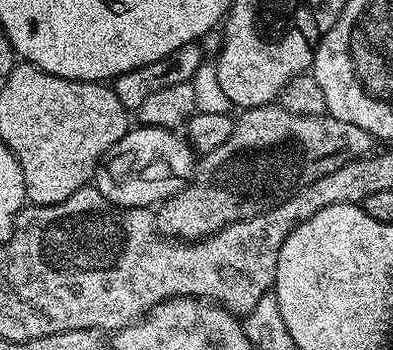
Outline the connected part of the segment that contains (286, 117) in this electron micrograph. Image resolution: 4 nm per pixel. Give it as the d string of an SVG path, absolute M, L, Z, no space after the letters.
M279 104L241 110L233 123L233 135L223 140L223 144L219 144L215 152L200 155L201 163L198 164L193 179L190 182L188 179L180 190L176 190L170 198L156 207L157 228L166 238L205 238L231 224L267 212L273 206L286 202L294 190L301 190L307 184L319 180L319 176L335 172L335 168L343 168L343 164L350 160L365 158L374 153L374 150L373 135L363 132L363 128L355 124L347 124L347 120L328 116L295 116L295 112L287 112L287 108Z

